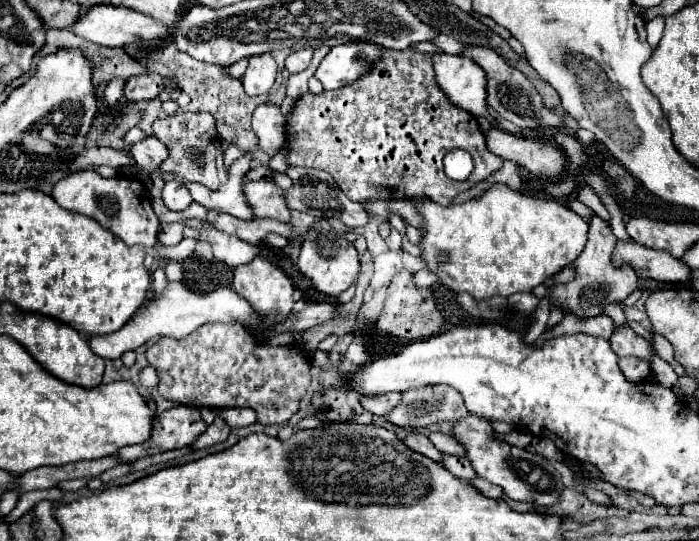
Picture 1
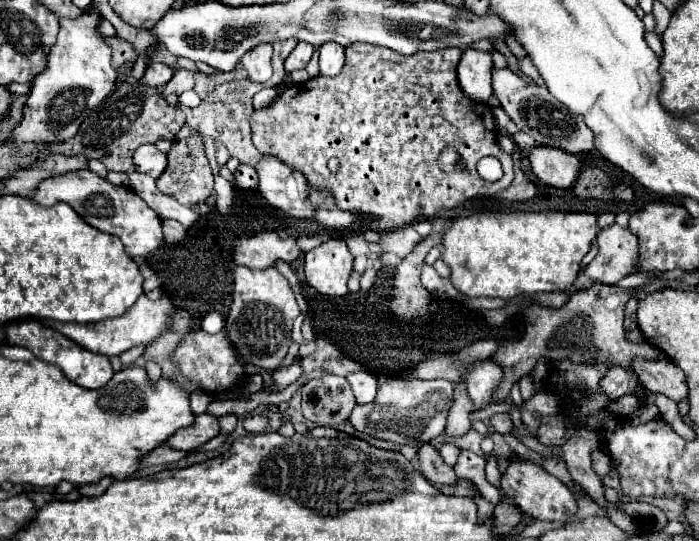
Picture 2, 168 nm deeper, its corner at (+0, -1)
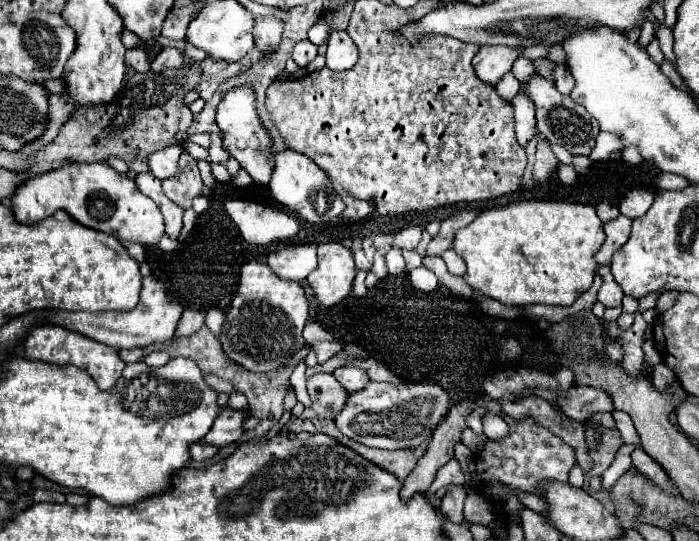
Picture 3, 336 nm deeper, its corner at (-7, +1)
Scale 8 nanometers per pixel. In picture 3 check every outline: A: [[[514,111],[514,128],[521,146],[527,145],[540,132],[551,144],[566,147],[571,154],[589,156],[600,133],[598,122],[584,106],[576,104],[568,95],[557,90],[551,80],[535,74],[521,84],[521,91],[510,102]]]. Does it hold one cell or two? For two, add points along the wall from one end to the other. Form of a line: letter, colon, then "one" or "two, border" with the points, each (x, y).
A: two, border (521, 90), (533, 105), (536, 130)

